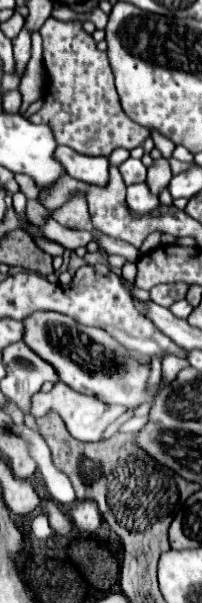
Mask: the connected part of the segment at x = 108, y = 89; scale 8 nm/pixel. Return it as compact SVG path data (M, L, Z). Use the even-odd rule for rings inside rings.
M48 18L40 28L40 36L44 40L44 68L48 72L44 84L46 102L42 110L28 120L34 124L48 124L58 144L70 146L86 156L108 156L114 148L132 150L142 146L150 132L124 114L108 56L96 48L94 38L84 32L82 22Z

